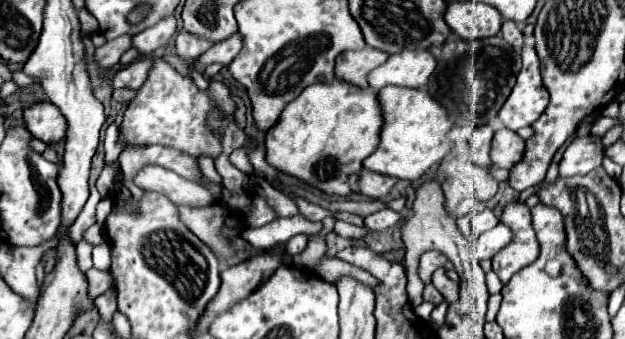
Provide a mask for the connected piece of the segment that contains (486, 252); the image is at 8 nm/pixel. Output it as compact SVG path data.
M497 224L493 230L481 234L475 242L475 254L479 260L491 260L499 250L511 242L513 234L505 224Z

